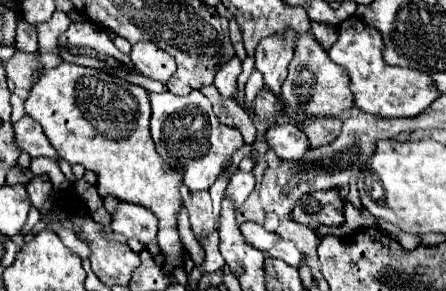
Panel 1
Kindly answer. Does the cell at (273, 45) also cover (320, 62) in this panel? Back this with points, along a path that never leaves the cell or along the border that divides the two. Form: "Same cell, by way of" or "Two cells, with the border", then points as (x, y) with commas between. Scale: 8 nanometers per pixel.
Two cells, with the border (280, 94), (282, 85), (285, 83), (286, 77), (288, 76), (289, 64), (291, 63), (291, 60), (294, 56), (295, 37)

